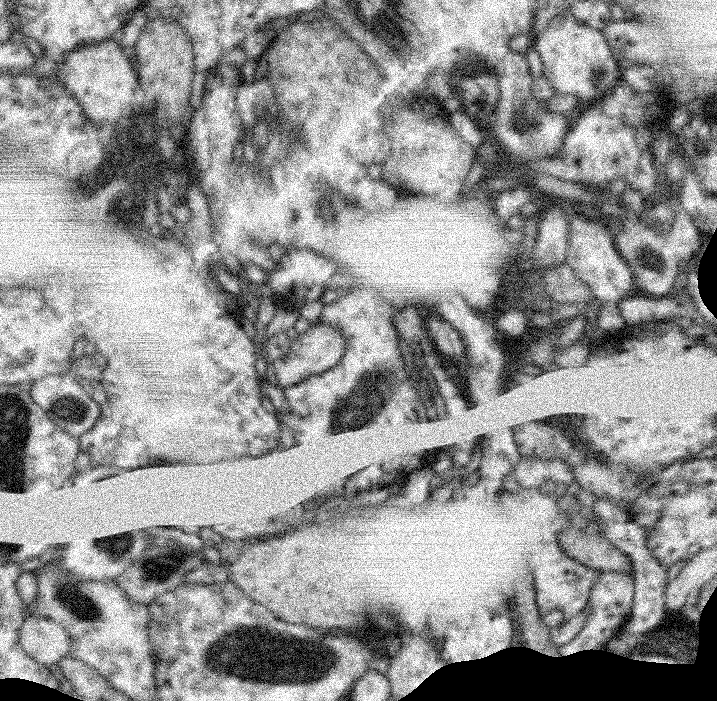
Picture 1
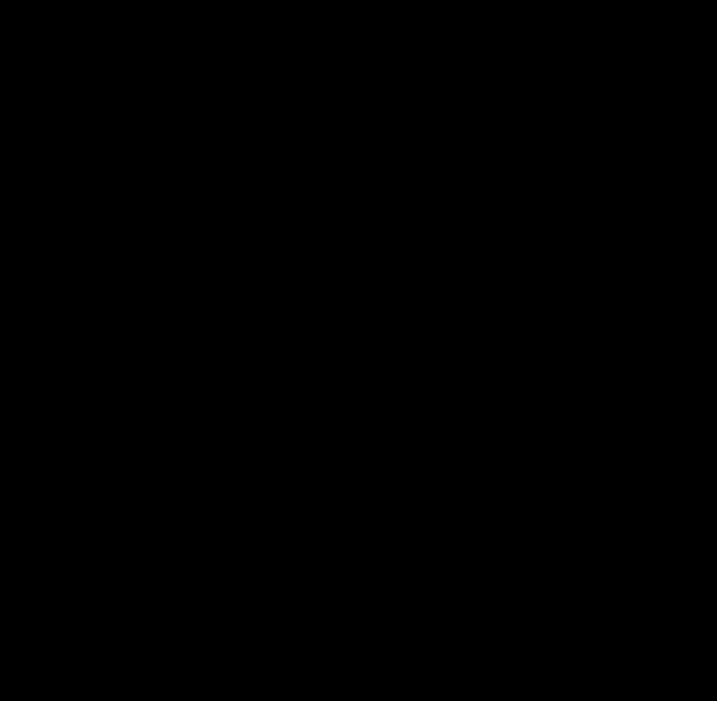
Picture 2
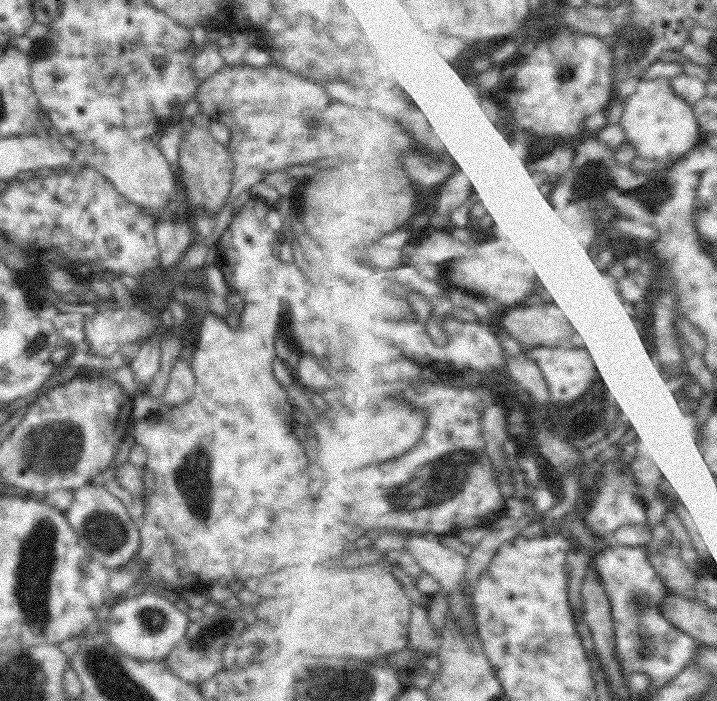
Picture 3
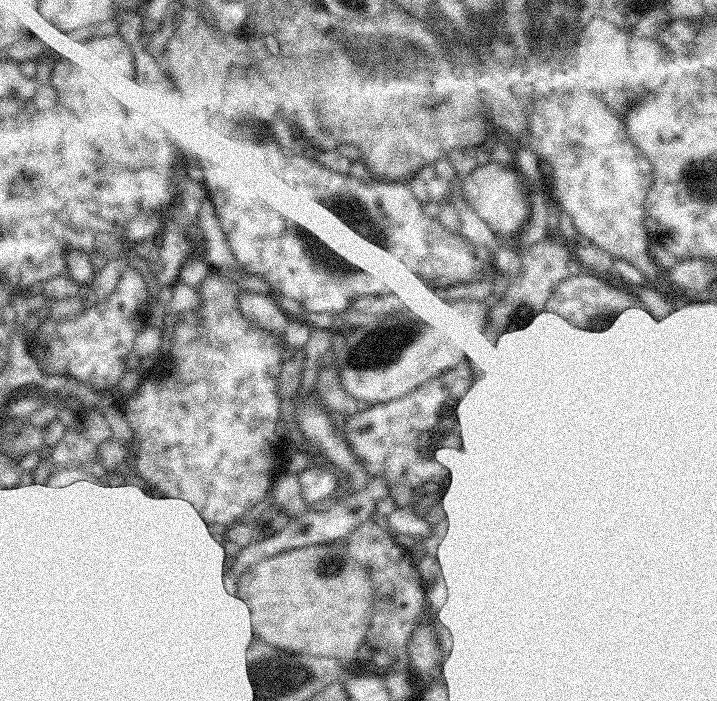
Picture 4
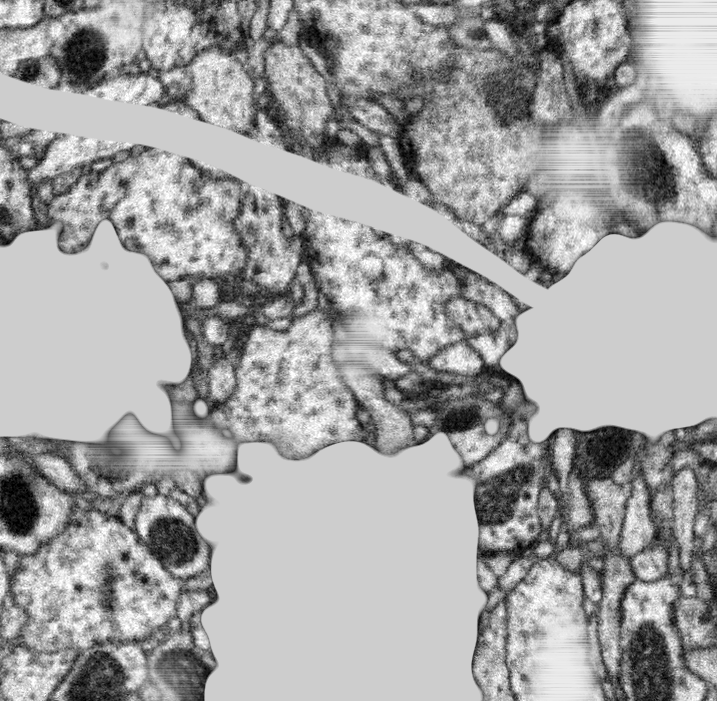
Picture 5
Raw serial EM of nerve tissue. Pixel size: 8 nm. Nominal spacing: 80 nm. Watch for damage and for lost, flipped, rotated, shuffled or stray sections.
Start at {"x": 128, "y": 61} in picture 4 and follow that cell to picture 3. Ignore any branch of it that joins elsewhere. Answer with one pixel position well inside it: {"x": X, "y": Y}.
{"x": 139, "y": 170}

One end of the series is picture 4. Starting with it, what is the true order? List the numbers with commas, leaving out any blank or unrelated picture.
4, 5, 3, 1

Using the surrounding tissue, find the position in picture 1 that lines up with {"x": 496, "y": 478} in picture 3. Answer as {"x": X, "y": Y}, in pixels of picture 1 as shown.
{"x": 422, "y": 391}

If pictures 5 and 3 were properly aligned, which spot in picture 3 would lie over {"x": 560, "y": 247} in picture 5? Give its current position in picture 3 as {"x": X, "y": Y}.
{"x": 481, "y": 268}

